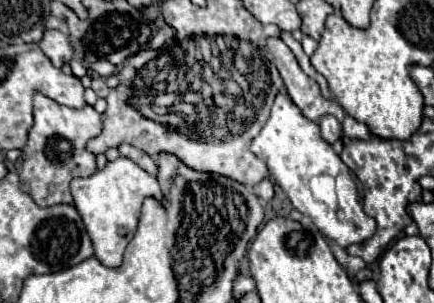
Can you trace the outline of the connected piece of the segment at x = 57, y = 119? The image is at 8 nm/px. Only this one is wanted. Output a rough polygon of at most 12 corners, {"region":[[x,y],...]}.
{"region":[[36,93],[16,161],[20,189],[42,207],[72,203],[74,177],[96,173],[86,143],[94,107]]}

